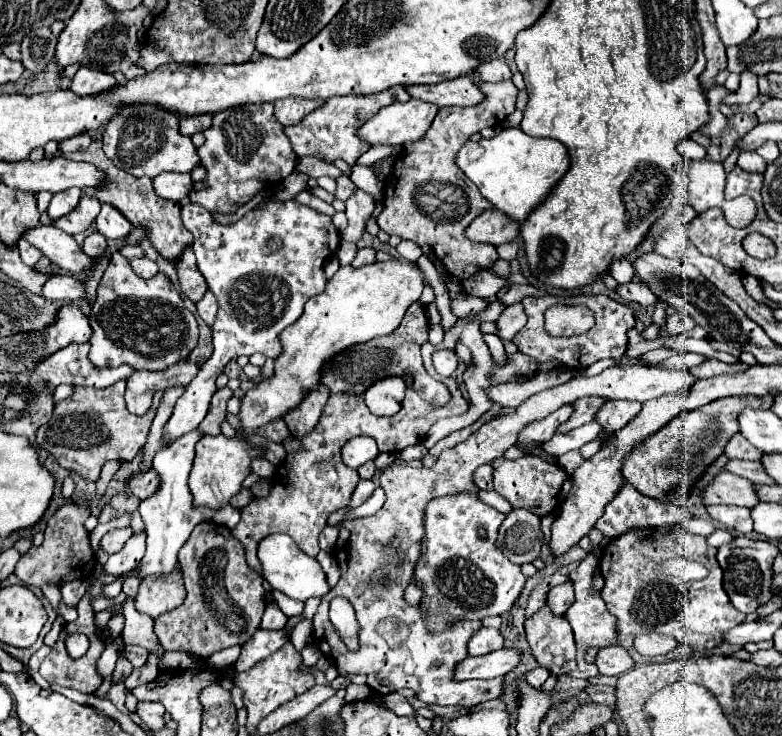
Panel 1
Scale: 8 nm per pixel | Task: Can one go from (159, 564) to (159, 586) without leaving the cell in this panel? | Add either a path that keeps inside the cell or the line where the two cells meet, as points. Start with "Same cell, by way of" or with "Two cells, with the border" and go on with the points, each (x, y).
Two cells, with the border (142, 580), (150, 576), (167, 577), (171, 573), (173, 573), (173, 571), (176, 568), (178, 568)

